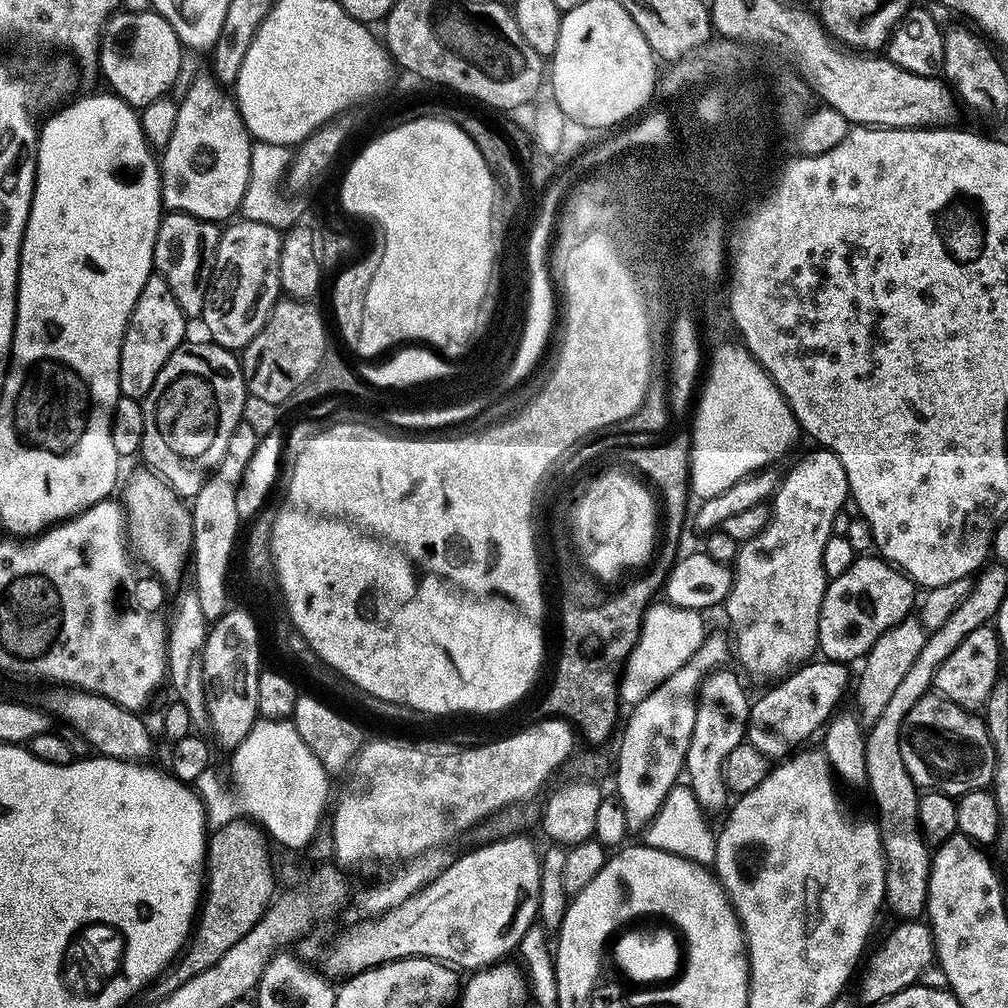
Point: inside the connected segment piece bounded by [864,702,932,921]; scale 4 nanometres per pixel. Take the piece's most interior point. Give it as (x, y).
(908, 861)

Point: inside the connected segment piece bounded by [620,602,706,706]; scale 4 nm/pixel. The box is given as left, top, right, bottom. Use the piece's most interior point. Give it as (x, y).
(669, 636)

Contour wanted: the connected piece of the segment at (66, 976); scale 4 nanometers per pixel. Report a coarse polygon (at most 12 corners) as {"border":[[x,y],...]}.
{"border":[[112,920],[76,924],[60,988],[100,1000],[124,976],[128,932]]}

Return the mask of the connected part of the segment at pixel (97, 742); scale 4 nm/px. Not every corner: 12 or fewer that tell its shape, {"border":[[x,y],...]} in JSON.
{"border":[[57,687],[46,708],[102,756],[143,761],[152,732],[110,698]]}

